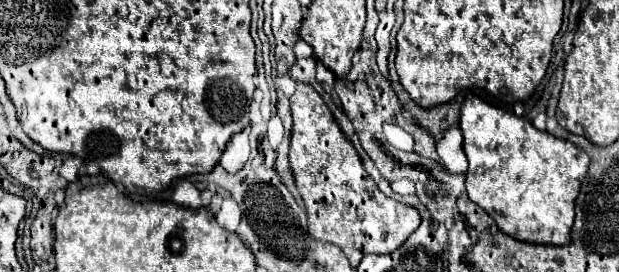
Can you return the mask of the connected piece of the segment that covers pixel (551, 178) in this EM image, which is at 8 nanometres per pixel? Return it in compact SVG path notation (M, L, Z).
M468 95L460 111L464 153L468 157L468 197L514 239L542 245L566 245L574 223L574 199L590 157L574 143L538 131L528 119Z

